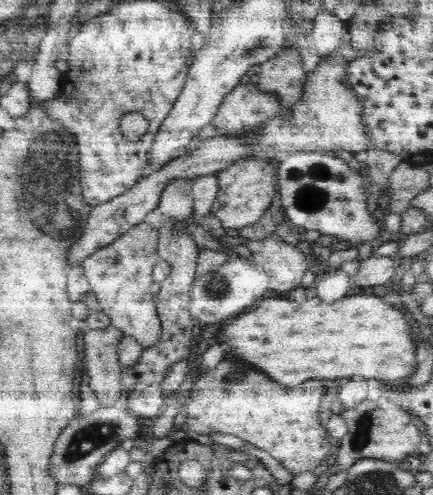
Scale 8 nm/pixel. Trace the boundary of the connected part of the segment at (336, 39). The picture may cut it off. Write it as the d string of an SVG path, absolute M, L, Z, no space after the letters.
M327 11L320 12L313 21L310 48L321 58L331 55L341 47L348 22L338 19Z

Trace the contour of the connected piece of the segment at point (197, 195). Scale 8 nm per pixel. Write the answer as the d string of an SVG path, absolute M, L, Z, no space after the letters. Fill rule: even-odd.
M204 175L197 177L192 182L192 194L194 197L194 214L192 223L176 223L175 228L179 228L181 232L187 232L190 234L189 229L198 227L201 224L201 219L206 217L212 210L212 204L216 200L218 192L218 179L216 175Z

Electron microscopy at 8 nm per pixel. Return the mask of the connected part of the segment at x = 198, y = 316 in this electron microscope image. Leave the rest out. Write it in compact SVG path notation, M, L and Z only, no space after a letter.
M230 258L216 270L209 271L193 282L189 311L198 326L227 322L254 308L269 290L269 286L268 276L249 258Z

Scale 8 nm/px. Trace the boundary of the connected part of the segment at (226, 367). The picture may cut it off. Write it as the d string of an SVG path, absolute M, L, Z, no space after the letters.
M222 360L216 368L204 371L198 376L190 389L189 397L180 410L185 415L186 429L207 435L220 431L232 433L244 442L269 452L294 476L329 462L332 448L328 442L327 430L322 427L320 418L318 418L322 394L324 394L324 386L318 380L308 380L306 384L284 388L284 386L276 386L260 370L248 364L240 364L234 360Z

